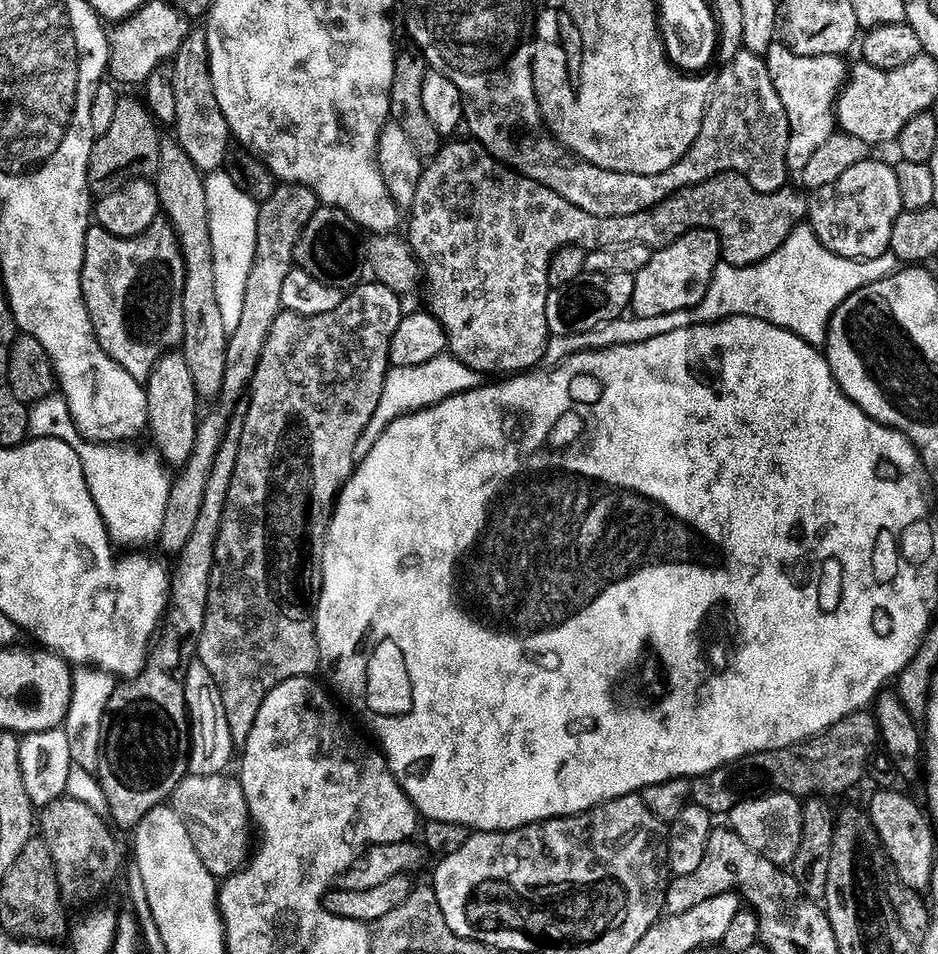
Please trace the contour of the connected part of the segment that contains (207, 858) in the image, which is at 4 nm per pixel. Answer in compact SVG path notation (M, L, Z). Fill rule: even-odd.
M223 773L216 776L185 775L172 791L171 804L175 819L185 826L194 850L212 876L223 880L247 865L252 852L252 823L245 791L237 777Z

